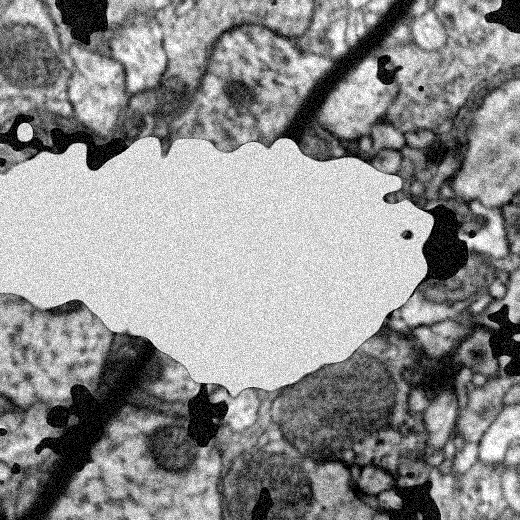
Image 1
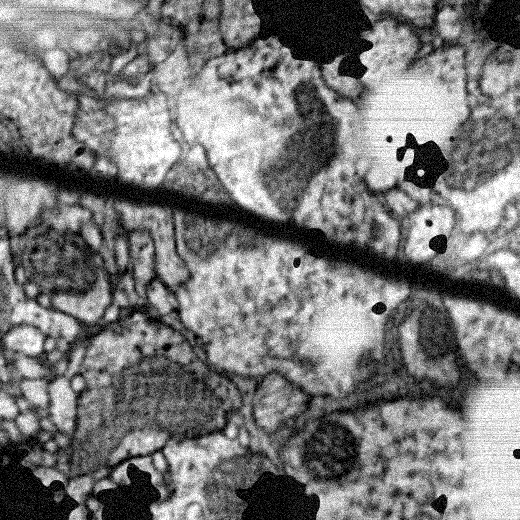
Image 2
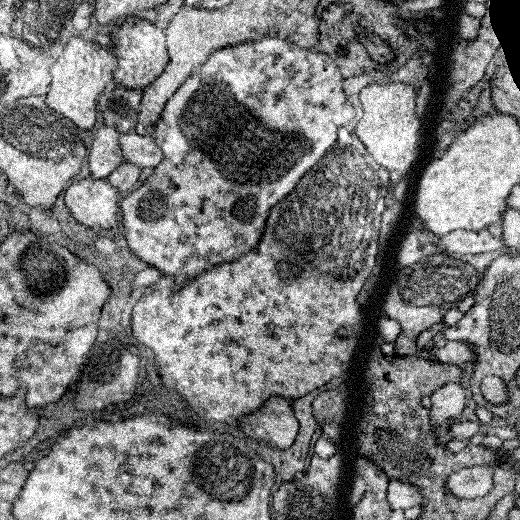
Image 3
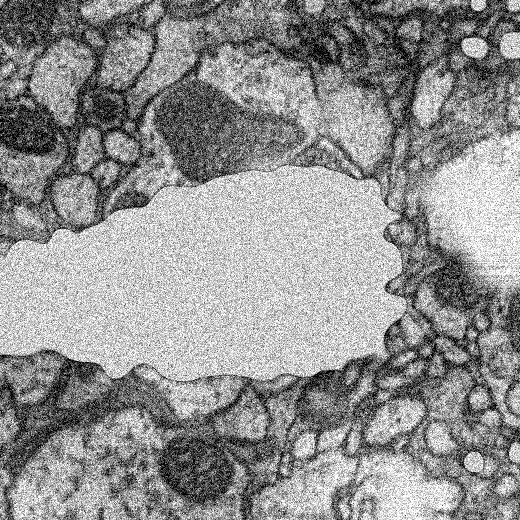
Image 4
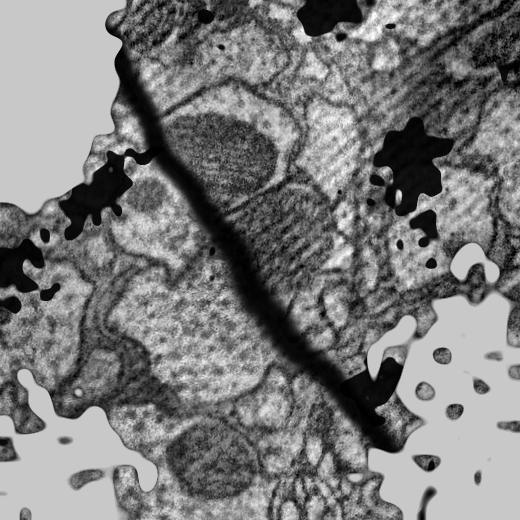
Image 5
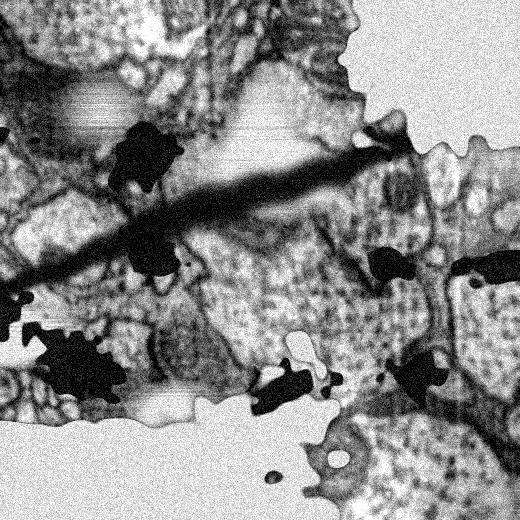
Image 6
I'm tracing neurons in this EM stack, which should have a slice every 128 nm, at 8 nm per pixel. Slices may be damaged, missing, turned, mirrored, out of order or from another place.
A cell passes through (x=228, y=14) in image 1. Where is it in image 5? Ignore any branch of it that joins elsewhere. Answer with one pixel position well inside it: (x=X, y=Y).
(x=244, y=54)

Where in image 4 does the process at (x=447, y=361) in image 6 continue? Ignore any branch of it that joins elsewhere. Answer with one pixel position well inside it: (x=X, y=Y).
(x=91, y=377)

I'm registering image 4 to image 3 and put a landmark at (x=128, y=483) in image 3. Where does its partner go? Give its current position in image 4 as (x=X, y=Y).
(x=110, y=480)

